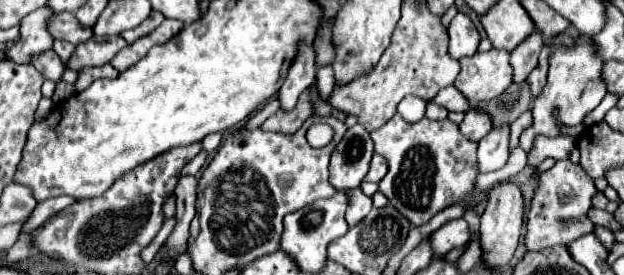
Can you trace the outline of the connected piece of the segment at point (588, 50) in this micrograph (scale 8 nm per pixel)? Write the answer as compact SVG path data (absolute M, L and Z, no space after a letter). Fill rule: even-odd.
M561 33L555 39L551 39L551 43L557 45L557 49L553 49L555 57L549 59L551 63L547 85L543 87L543 93L539 93L539 97L533 99L533 125L521 133L521 147L525 151L533 149L533 141L537 135L557 137L561 133L561 127L579 125L585 119L585 115L593 111L607 93L605 83L601 79L603 61L595 51L593 41L587 41L585 37L575 33Z

